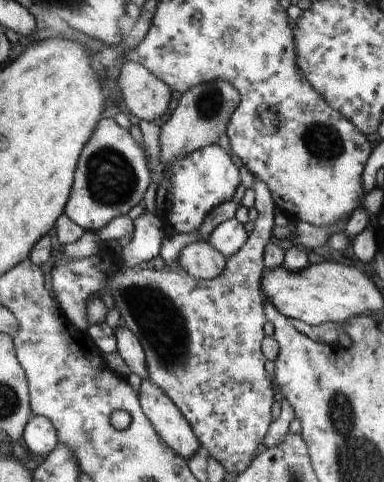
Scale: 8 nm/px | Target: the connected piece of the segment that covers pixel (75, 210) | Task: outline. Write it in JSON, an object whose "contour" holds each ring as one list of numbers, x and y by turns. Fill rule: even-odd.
{"contour":[[101,118,79,154,65,216,83,230,97,233,114,218,127,215,131,208,141,204,149,184,151,174,141,146,115,119]]}

